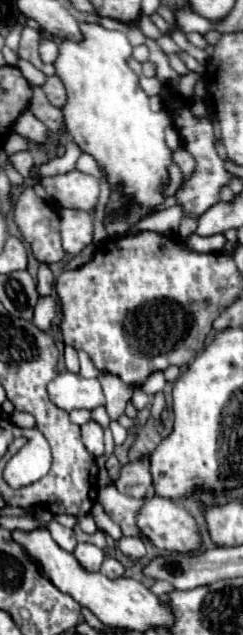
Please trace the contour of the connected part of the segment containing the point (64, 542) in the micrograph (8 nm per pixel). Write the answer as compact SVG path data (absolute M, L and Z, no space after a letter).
M50 522L48 524L48 532L52 534L52 540L60 546L60 548L64 548L64 550L68 550L68 552L74 552L74 548L76 548L76 536L74 536L74 532L72 532L72 528L66 528L66 526L62 526L62 524L58 524L58 522Z

